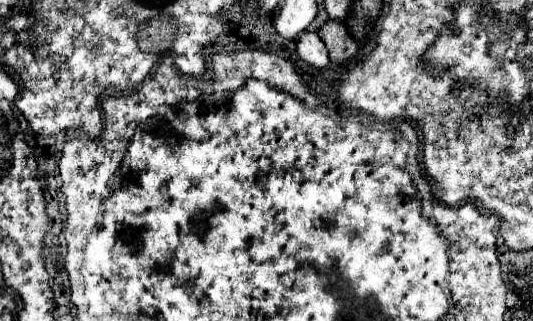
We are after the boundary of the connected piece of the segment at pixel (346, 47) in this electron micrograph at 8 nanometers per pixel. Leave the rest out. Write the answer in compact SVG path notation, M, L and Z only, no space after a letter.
M327 21L319 29L319 37L327 45L329 59L335 65L351 59L357 53L357 49L359 49L357 41L349 35L349 31L347 31L343 21Z

